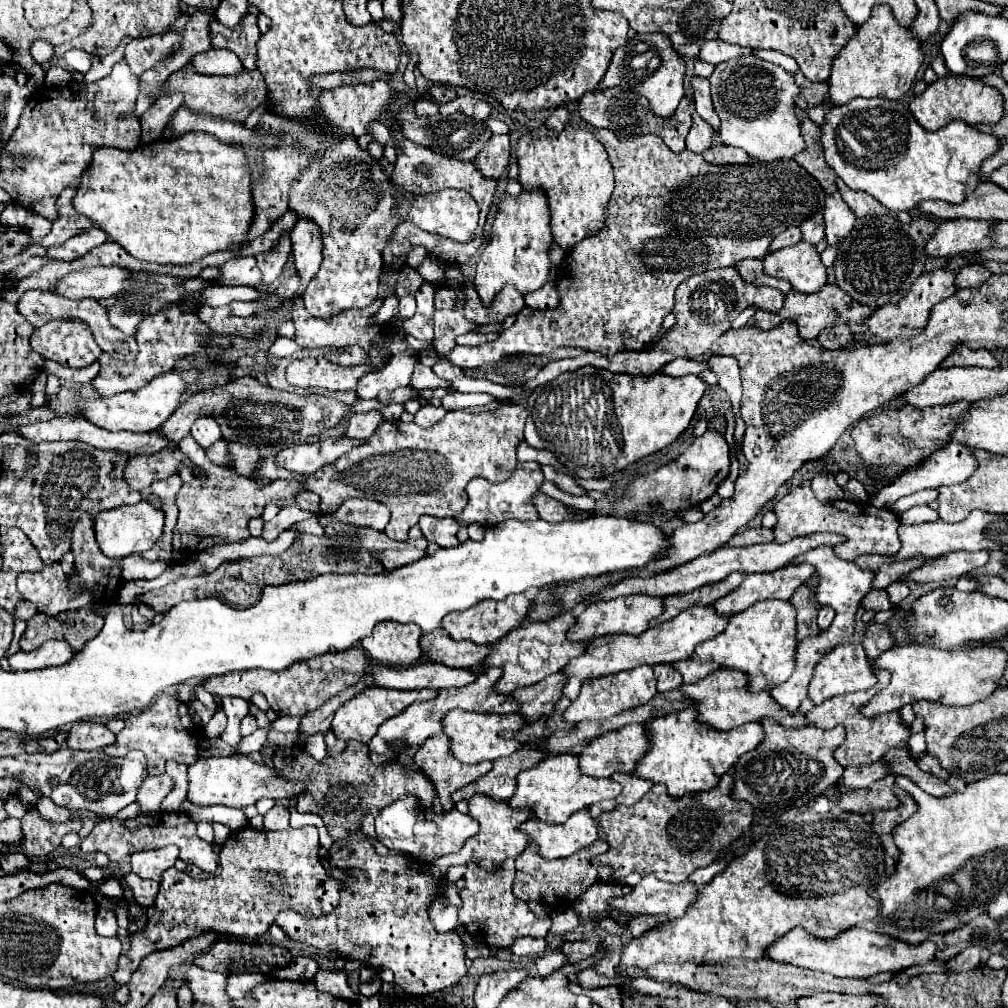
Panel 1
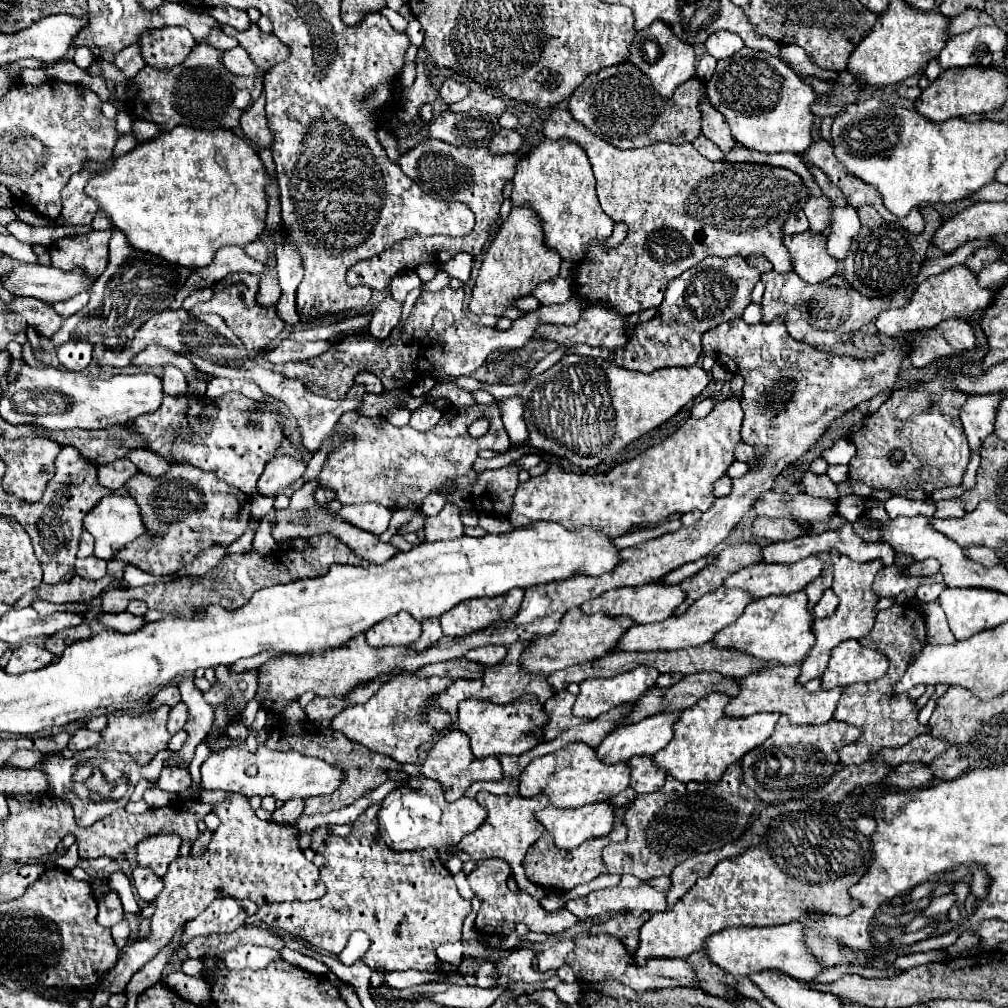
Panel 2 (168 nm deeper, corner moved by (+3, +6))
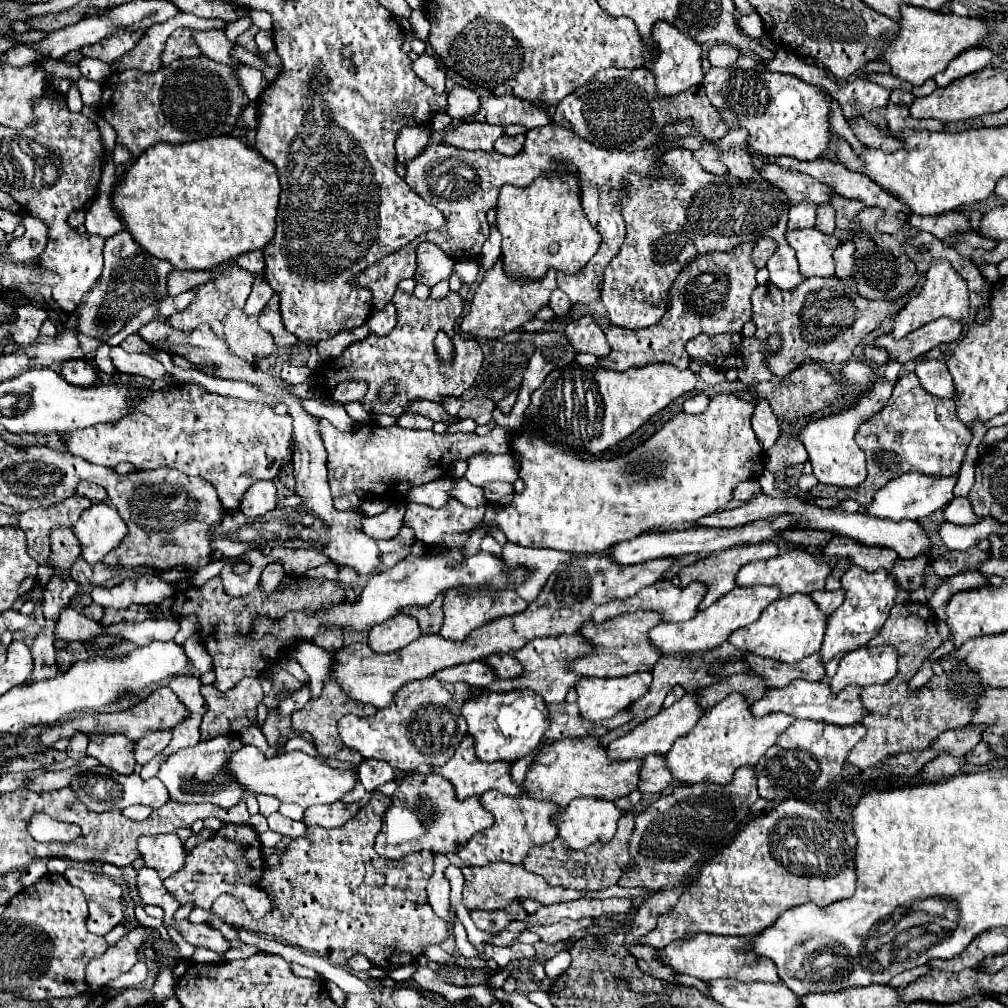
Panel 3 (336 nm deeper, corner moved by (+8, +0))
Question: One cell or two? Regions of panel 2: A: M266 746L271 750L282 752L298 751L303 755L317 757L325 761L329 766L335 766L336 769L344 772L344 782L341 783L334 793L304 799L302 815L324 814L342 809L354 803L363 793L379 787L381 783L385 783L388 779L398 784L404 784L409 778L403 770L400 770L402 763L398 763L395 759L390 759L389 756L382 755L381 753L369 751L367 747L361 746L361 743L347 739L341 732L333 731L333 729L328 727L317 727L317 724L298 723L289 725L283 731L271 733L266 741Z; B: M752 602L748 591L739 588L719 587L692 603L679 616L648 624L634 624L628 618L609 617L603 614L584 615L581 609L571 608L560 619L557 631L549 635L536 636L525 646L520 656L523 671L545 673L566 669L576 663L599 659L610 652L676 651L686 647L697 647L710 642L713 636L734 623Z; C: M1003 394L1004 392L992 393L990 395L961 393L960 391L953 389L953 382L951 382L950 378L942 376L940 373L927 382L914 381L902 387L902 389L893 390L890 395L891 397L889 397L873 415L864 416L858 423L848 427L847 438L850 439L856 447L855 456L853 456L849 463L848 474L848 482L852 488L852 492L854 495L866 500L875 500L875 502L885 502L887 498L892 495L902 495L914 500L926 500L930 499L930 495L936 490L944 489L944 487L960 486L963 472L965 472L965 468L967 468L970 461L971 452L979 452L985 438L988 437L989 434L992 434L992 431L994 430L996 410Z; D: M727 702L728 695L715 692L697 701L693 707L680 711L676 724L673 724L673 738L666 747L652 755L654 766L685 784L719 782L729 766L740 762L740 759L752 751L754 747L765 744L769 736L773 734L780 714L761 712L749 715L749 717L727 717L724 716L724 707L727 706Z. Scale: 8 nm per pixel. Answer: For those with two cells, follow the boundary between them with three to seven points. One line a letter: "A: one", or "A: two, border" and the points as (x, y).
A: one
B: two, border (634, 624), (616, 641), (612, 650)
C: two, border (968, 394), (960, 408), (959, 420), (968, 447), (972, 451)
D: one

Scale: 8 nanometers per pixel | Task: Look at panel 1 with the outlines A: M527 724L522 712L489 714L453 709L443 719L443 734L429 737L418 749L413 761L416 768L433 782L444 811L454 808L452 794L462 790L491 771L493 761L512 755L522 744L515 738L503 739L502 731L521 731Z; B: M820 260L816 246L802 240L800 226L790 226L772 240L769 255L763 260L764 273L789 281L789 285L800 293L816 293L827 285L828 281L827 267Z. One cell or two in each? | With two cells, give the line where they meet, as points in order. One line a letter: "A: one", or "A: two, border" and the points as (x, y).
A: two, border (442, 734), (449, 738), (450, 750), (460, 761), (478, 763), (488, 759), (492, 762)
B: two, border (801, 240), (785, 246), (770, 252)

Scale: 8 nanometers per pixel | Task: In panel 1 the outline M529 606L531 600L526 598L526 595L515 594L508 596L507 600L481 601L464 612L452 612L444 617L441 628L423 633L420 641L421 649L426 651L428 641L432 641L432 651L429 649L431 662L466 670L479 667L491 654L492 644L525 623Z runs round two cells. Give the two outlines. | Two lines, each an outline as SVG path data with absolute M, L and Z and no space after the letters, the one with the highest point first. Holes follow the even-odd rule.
M524 594L508 596L507 600L501 601L481 601L464 612L448 614L447 617L444 617L441 628L443 628L445 633L448 633L451 639L456 641L470 641L476 645L492 645L502 639L502 637L507 636L507 633L512 632L512 629L516 629L525 623L529 606L531 606L531 600L526 598Z
M443 628L430 633L423 633L420 641L421 649L426 651L428 641L432 641L429 649L431 662L443 663L448 667L471 670L479 667L491 654L491 645L476 645L470 641L456 641L445 633Z

